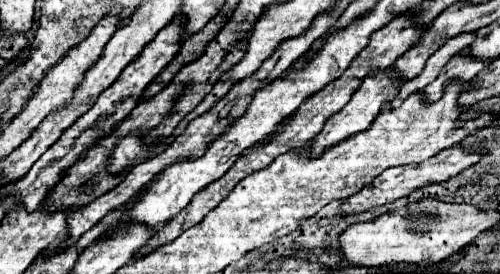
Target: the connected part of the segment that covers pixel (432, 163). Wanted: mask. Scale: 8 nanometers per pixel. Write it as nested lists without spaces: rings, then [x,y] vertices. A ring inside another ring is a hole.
[[[452,146],[448,150],[442,150],[440,154],[420,162],[420,164],[408,164],[408,166],[396,166],[396,168],[388,168],[386,172],[382,172],[370,186],[366,186],[364,190],[360,190],[358,194],[346,198],[340,206],[340,212],[342,214],[362,214],[362,212],[368,212],[370,208],[378,208],[378,206],[384,206],[388,202],[394,202],[398,198],[404,198],[424,186],[430,186],[430,184],[440,184],[440,182],[446,182],[450,178],[454,178],[456,174],[460,174],[462,170],[474,166],[476,162],[480,162],[484,152],[474,152],[474,150],[466,150],[464,146]]]

